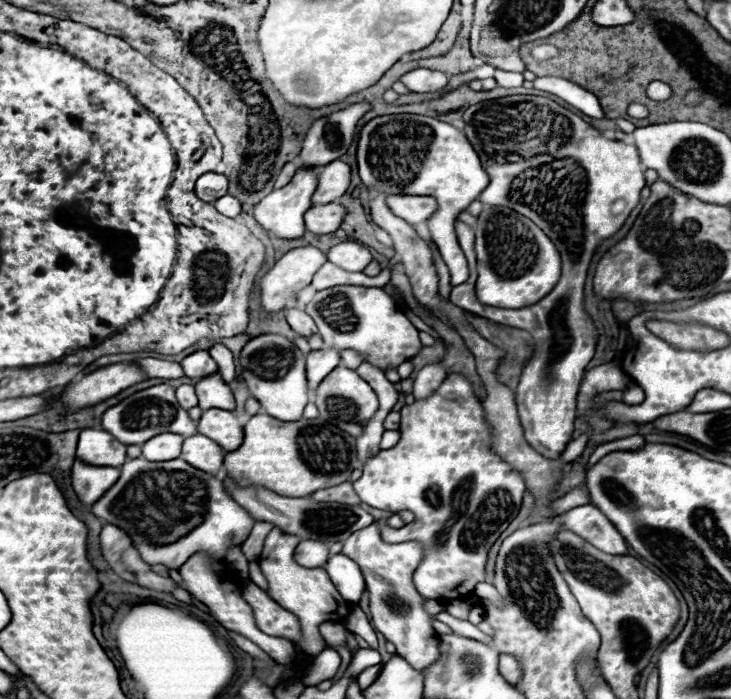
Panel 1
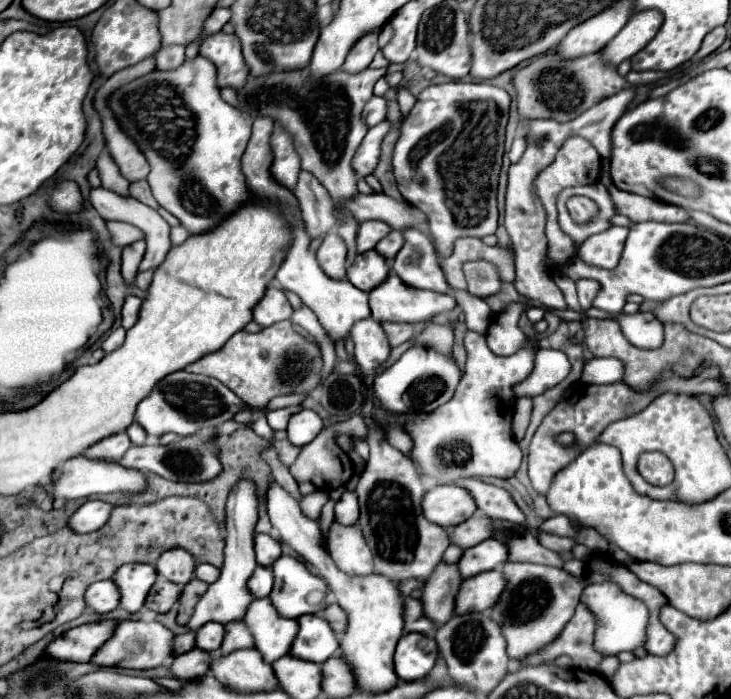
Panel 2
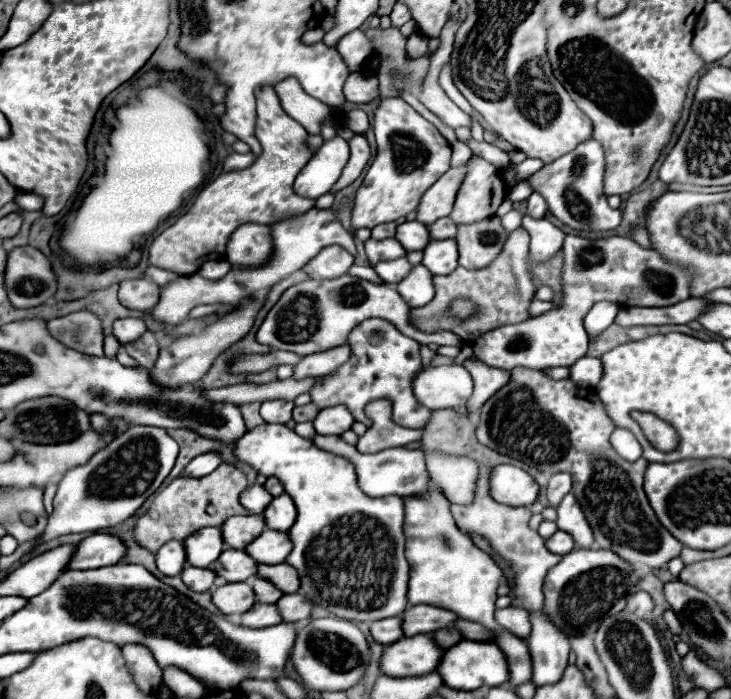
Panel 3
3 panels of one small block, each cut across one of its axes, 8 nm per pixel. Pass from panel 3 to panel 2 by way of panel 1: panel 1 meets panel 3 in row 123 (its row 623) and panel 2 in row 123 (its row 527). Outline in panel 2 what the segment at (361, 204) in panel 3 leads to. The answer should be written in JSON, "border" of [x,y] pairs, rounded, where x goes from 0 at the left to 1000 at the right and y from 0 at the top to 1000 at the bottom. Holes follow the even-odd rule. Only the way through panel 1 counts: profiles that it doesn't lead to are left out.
{"border":[[[509,137],[498,155],[498,169],[506,183],[523,175],[528,169],[528,143],[520,137]]]}

